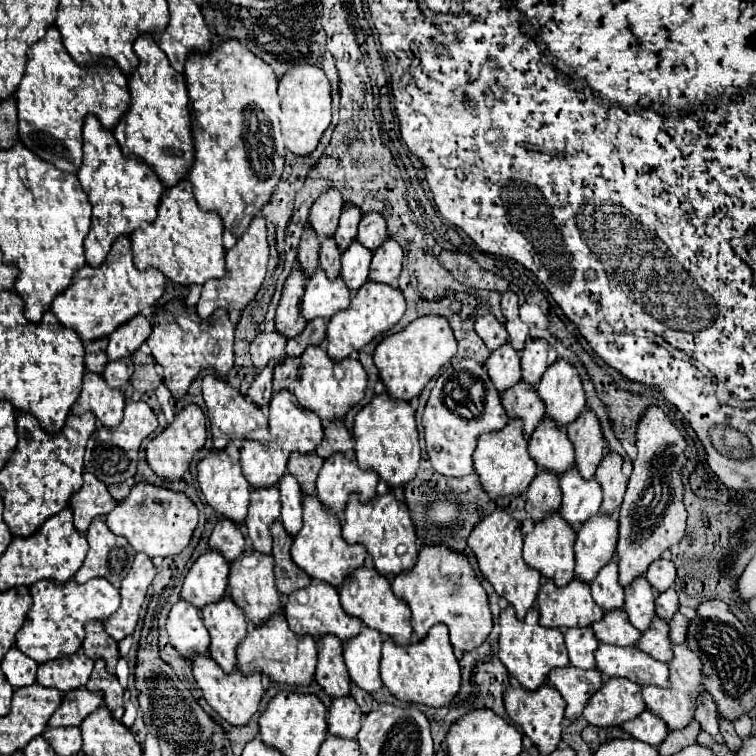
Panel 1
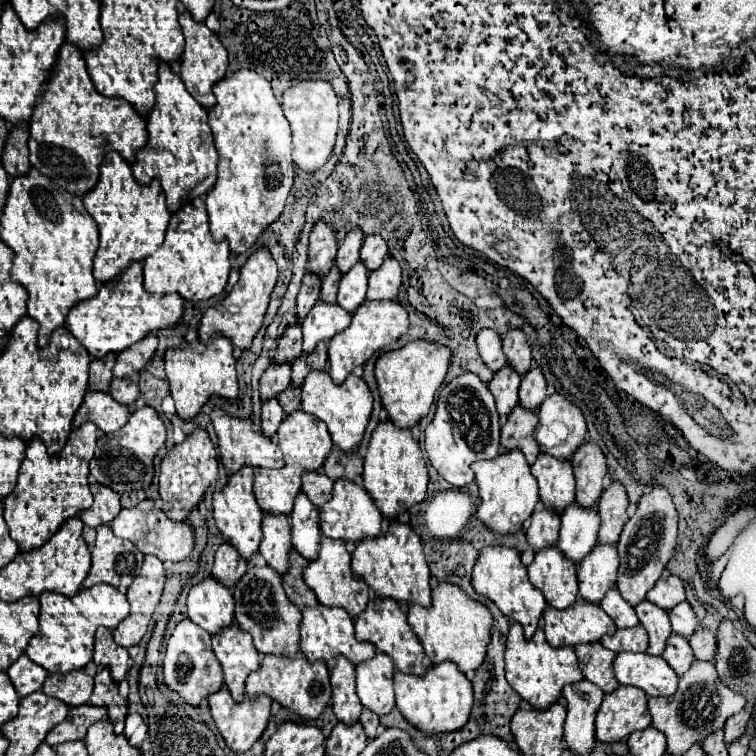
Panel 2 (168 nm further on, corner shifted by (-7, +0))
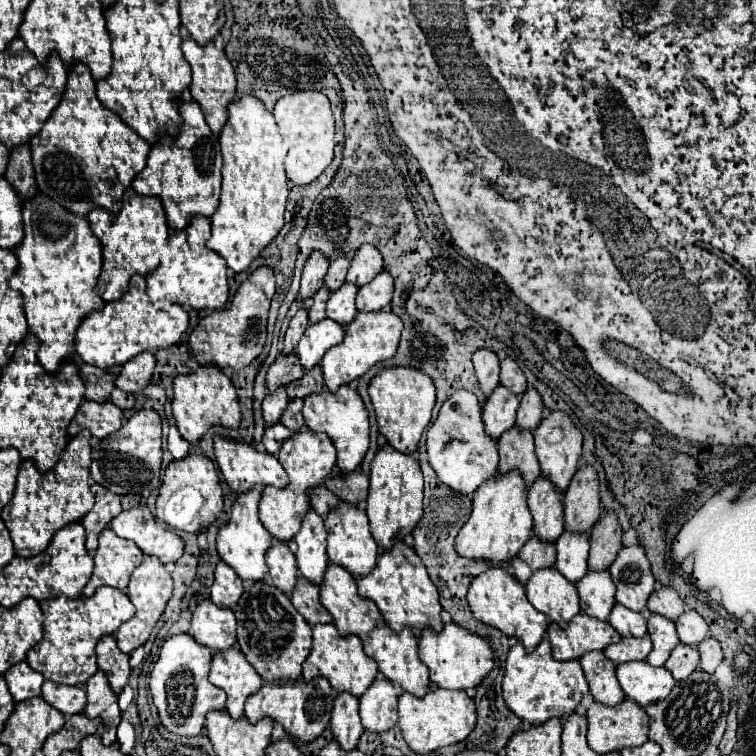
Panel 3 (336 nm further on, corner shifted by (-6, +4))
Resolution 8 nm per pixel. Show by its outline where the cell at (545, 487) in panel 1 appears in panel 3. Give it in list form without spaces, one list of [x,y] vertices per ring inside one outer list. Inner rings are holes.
[[[532,534],[526,540],[526,544],[522,546],[522,550],[518,552],[518,556],[524,562],[528,562],[532,570],[548,568],[548,566],[554,566],[556,546],[554,546],[554,542],[540,542],[540,538],[536,534]]]

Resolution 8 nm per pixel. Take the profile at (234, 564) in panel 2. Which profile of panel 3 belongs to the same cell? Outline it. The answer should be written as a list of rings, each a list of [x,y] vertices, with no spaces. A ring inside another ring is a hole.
[[[220,560],[214,572],[214,584],[212,584],[212,594],[210,594],[212,602],[216,602],[218,606],[234,608],[240,594],[242,594],[240,576],[236,576],[236,572]]]

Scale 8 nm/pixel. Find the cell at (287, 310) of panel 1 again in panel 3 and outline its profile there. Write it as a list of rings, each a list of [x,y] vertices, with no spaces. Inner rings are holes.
[[[294,352],[292,354],[278,354],[278,358],[270,364],[268,374],[266,374],[268,390],[272,392],[280,384],[288,384],[290,380],[296,380],[302,372],[304,372],[304,368]]]

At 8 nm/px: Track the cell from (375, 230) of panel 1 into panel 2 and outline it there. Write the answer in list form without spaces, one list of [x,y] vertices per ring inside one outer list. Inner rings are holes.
[[[365,236],[363,238],[363,246],[361,246],[361,262],[365,264],[365,268],[369,272],[377,270],[383,260],[389,256],[389,250],[387,246],[383,246],[385,240],[379,238],[379,236]]]

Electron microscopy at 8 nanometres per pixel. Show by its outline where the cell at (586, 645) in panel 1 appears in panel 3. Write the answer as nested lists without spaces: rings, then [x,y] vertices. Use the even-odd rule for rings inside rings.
[[[600,650],[584,654],[580,658],[580,664],[584,668],[590,694],[594,696],[596,702],[616,706],[618,702],[624,700],[624,692],[614,674],[614,662],[608,660]]]

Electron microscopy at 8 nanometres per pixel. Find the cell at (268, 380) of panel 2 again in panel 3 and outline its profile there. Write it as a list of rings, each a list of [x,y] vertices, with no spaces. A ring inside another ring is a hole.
[[[278,386],[274,392],[268,392],[264,402],[262,402],[262,414],[264,414],[264,420],[266,424],[272,424],[272,422],[278,422],[284,408],[288,404],[288,394],[286,394],[286,386]]]

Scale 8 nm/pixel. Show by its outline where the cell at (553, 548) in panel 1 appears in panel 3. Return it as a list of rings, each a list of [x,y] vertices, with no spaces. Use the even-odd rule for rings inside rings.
[[[554,566],[532,572],[526,582],[530,604],[562,628],[580,612],[578,590]]]

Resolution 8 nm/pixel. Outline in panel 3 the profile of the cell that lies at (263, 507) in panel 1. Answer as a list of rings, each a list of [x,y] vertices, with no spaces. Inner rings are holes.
[[[272,540],[272,546],[266,552],[266,564],[270,568],[270,578],[272,584],[280,590],[284,590],[284,594],[290,594],[294,584],[296,584],[296,576],[298,576],[298,566],[296,566],[296,558],[290,552],[288,544],[282,540]]]

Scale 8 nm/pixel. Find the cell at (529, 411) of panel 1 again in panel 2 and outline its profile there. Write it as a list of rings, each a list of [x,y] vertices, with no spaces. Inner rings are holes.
[[[517,406],[501,426],[501,448],[505,452],[521,450],[527,464],[533,464],[539,456],[539,446],[531,436],[537,426],[537,420],[537,412],[529,412]]]

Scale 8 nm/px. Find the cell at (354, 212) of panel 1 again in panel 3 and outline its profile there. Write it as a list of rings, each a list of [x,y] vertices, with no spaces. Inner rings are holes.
[[[338,256],[330,262],[330,268],[328,268],[328,274],[324,278],[324,284],[330,286],[330,290],[338,290],[348,274],[348,266],[350,266],[350,258],[348,256]]]

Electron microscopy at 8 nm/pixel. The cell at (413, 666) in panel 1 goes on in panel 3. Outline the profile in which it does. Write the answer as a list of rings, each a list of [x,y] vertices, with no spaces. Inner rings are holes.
[[[432,688],[426,696],[418,698],[410,692],[404,692],[398,698],[398,726],[404,740],[414,752],[428,754],[436,748],[464,740],[476,726],[476,710],[472,698],[464,690],[444,690]]]

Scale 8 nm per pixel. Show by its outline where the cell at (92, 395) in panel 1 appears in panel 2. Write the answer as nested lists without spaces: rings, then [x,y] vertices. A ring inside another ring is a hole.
[[[87,392],[83,400],[83,410],[79,410],[73,418],[73,426],[81,426],[85,422],[93,422],[105,434],[119,430],[129,420],[129,408],[115,402],[111,394],[105,392]]]

